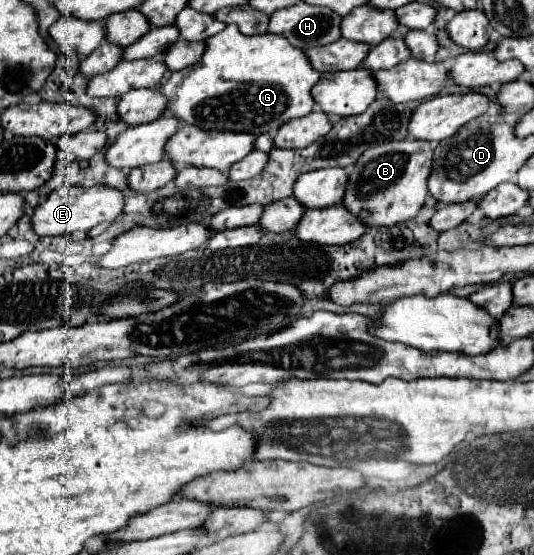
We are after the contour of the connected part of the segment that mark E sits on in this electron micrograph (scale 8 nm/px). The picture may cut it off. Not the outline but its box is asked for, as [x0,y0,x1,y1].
[32,185,124,235]

